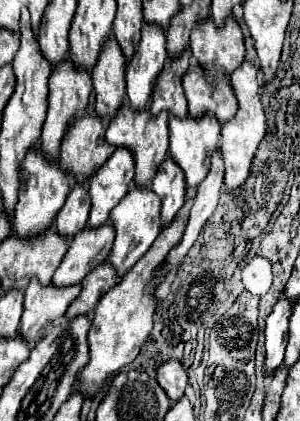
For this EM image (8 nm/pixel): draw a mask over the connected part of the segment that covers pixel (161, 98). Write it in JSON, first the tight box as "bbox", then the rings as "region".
{"bbox":[152,50,190,118],"region":[[[190,50],[184,52],[178,60],[168,60],[152,94],[152,116],[160,112],[168,112],[170,116],[186,118],[188,116],[188,100],[182,88],[182,74],[188,70]]]}

